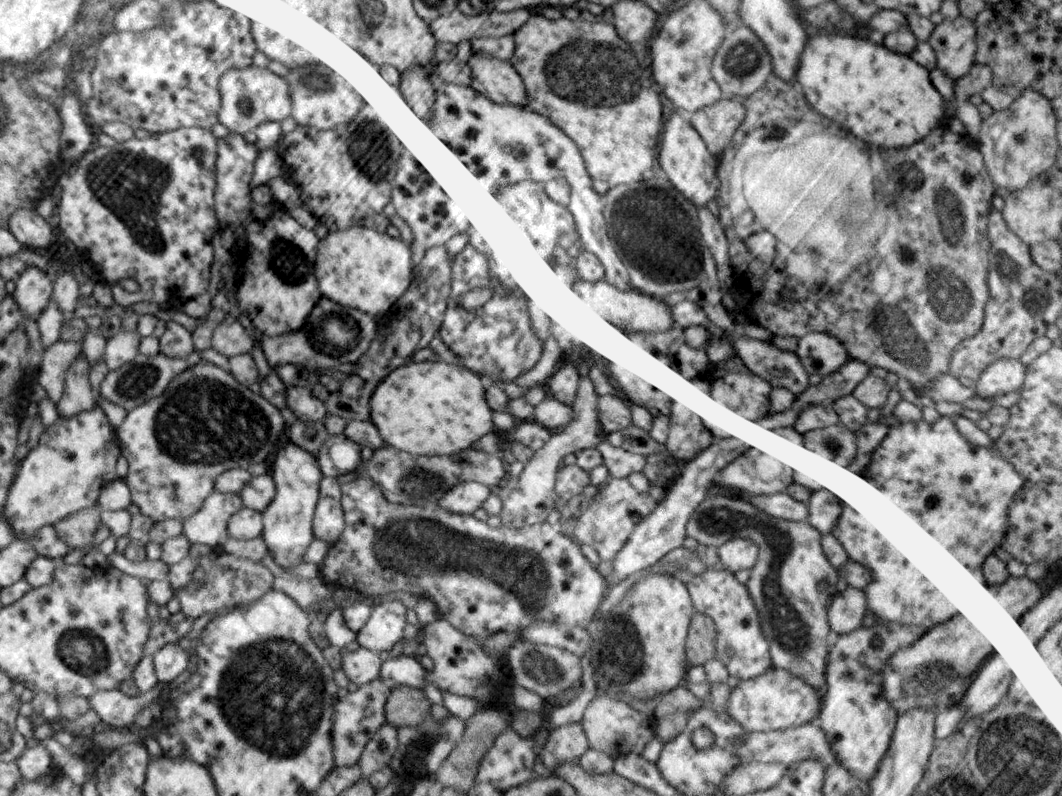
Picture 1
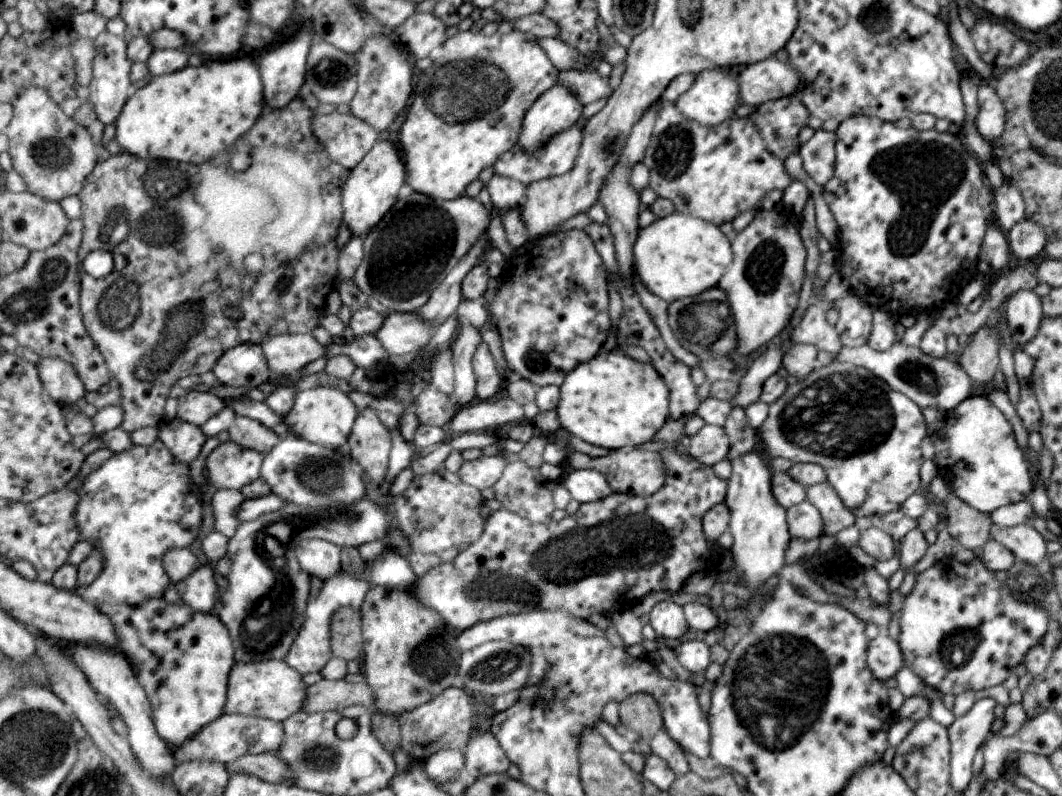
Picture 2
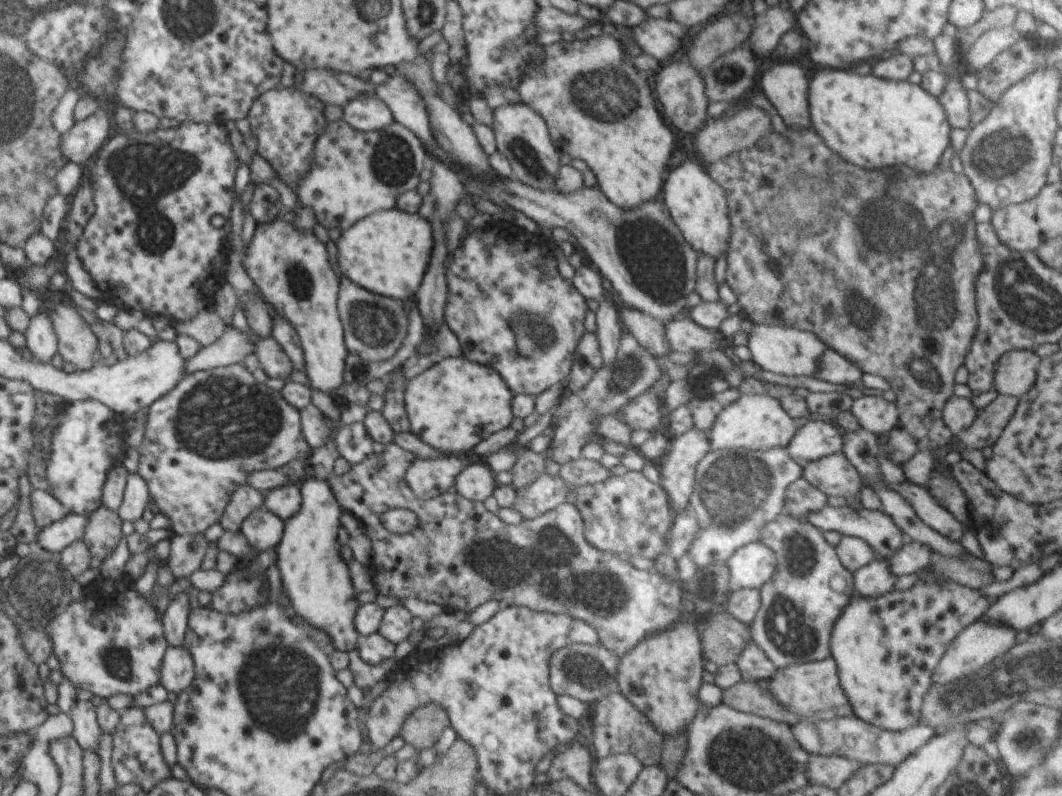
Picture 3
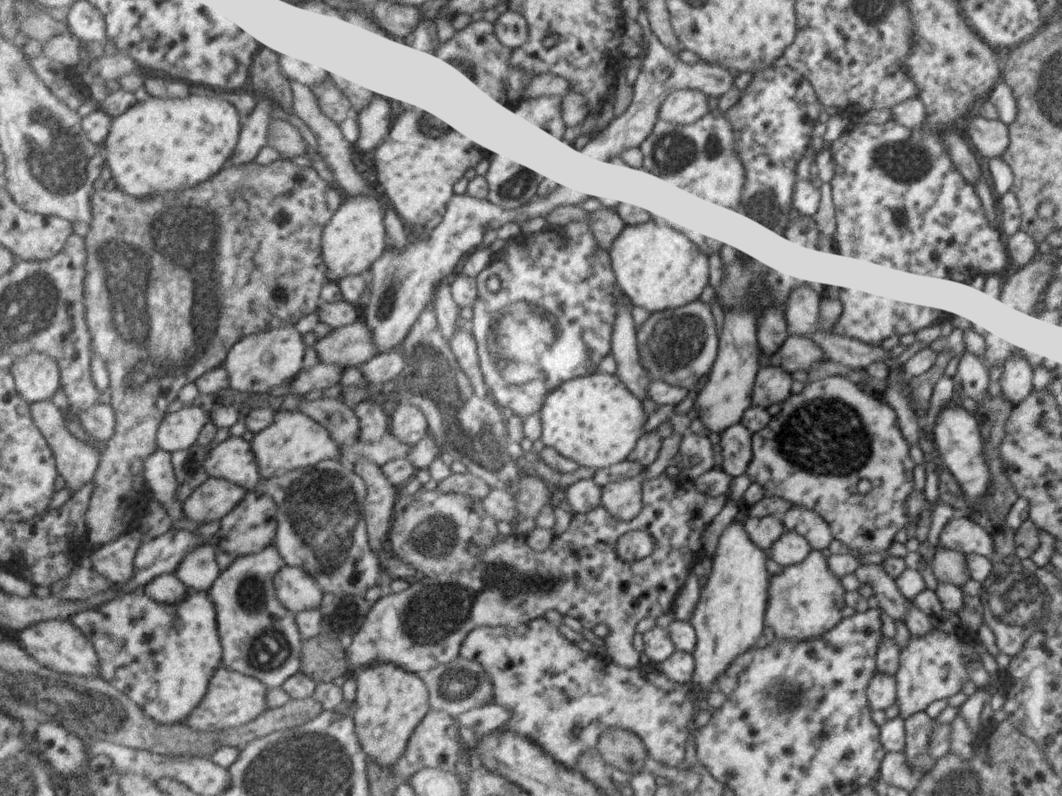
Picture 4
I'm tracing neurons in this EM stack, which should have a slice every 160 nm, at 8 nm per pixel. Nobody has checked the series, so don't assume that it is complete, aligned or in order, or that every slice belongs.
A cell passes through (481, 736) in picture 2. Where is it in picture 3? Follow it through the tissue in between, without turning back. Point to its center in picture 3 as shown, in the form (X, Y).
(576, 764)

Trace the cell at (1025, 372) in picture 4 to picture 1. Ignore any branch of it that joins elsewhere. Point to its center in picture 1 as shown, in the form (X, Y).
(34, 292)

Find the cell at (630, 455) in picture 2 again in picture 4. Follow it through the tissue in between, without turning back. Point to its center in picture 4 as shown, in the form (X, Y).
(622, 499)

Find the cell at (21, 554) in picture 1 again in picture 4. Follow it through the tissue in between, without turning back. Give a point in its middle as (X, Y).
(962, 535)

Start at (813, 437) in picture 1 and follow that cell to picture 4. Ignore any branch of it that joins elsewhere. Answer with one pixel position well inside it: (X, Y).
(210, 502)

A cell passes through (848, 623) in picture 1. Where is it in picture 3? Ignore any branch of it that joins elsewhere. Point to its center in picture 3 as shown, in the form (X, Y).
(877, 579)

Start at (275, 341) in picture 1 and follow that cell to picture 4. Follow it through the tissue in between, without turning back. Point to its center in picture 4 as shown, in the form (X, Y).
(678, 347)

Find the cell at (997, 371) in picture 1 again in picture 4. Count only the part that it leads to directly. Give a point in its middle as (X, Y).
(36, 378)

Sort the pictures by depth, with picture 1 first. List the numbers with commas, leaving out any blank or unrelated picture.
1, 2, 3, 4

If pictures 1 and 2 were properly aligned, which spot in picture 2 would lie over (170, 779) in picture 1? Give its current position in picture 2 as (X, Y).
(881, 768)

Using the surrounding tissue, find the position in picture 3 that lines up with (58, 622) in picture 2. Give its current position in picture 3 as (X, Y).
(1003, 622)

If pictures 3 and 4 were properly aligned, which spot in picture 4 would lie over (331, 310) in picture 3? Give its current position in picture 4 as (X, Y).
(724, 325)

